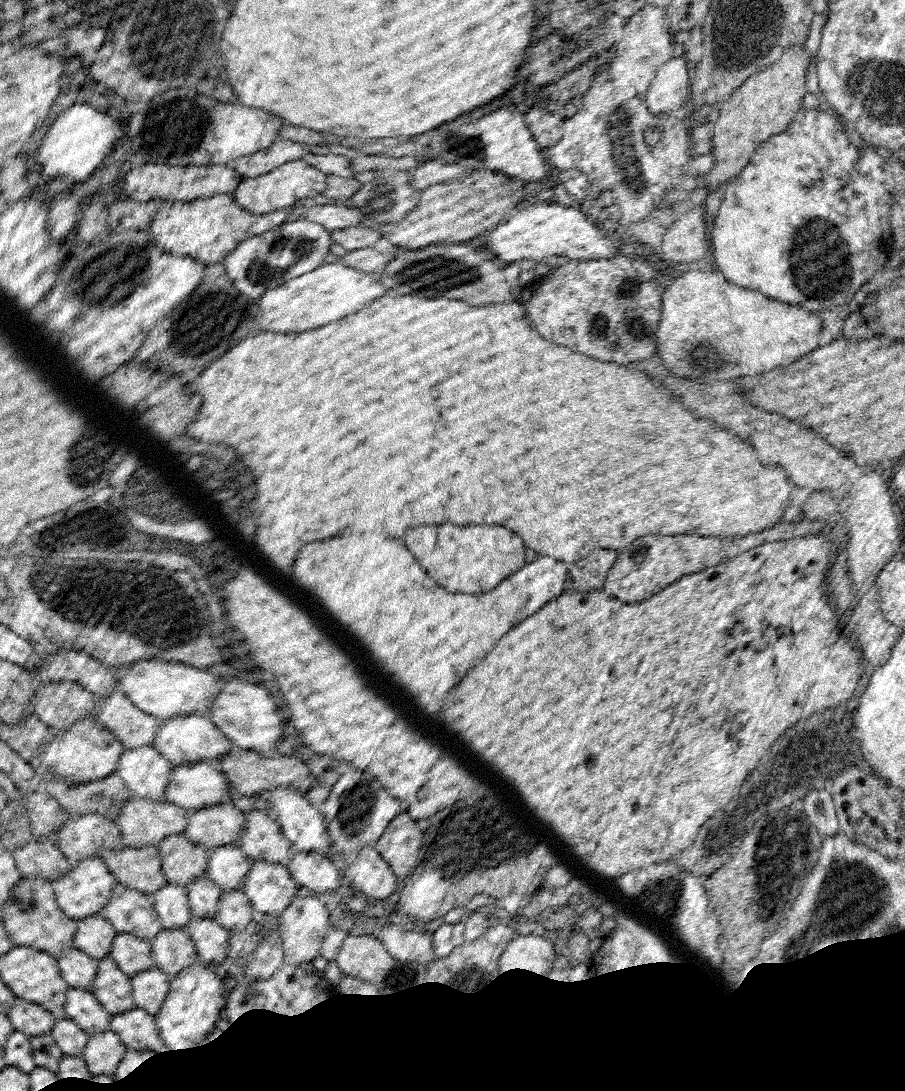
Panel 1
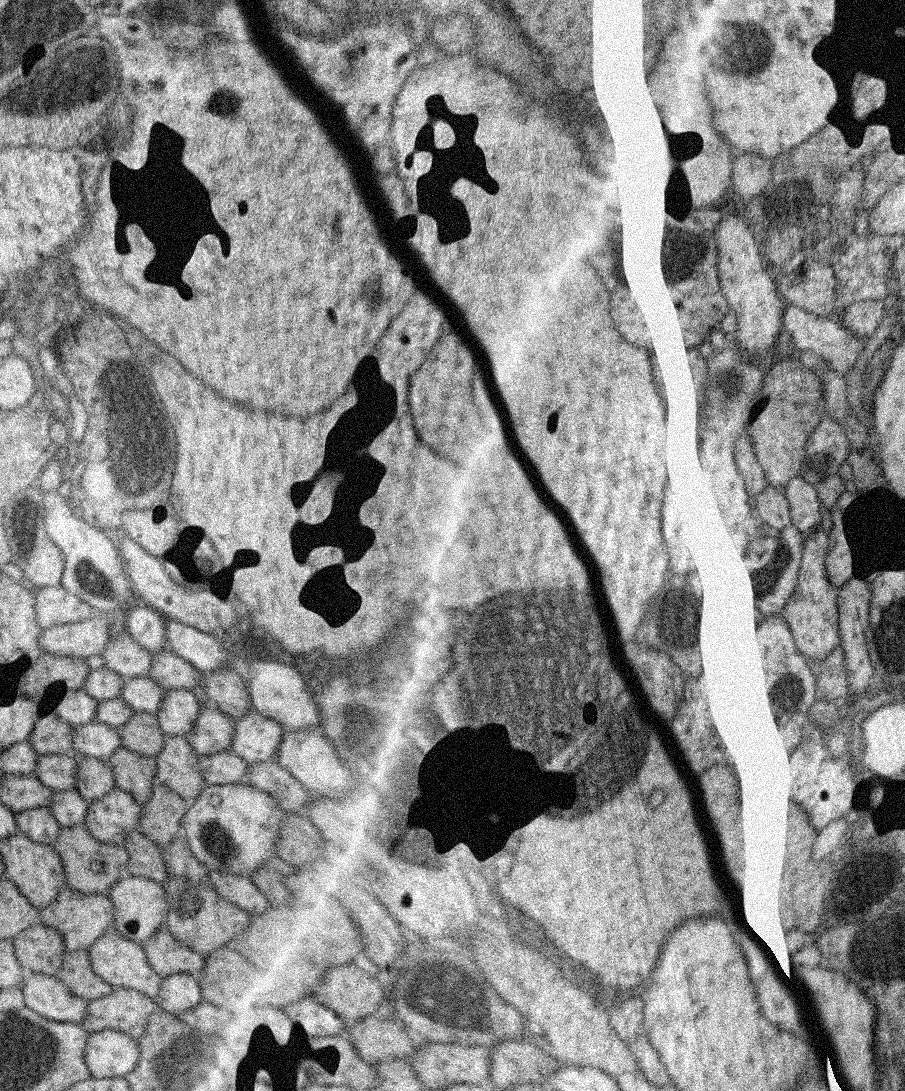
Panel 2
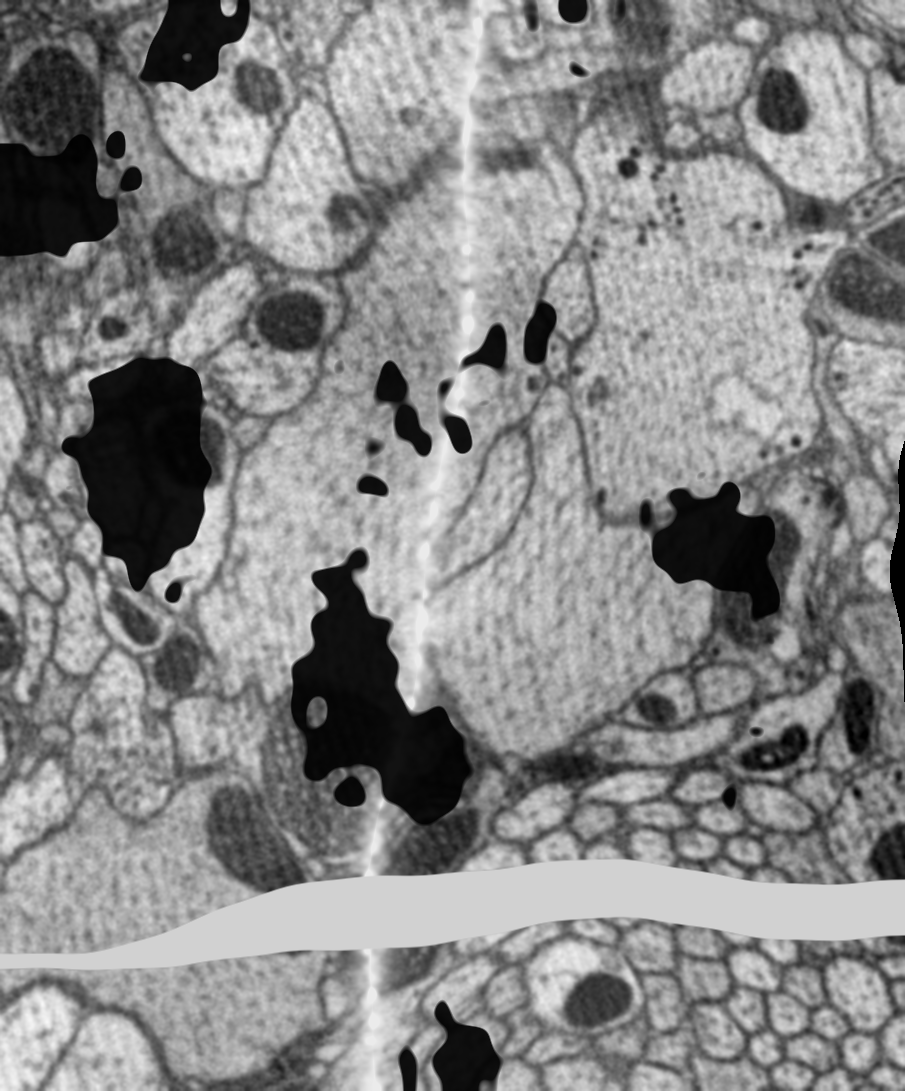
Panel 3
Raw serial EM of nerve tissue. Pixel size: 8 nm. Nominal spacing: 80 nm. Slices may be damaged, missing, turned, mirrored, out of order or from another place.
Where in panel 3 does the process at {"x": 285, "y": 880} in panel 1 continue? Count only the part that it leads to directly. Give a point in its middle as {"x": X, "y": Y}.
{"x": 723, "y": 818}

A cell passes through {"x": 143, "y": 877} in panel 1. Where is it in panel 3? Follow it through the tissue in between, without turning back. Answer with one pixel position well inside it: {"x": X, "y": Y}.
{"x": 701, "y": 980}

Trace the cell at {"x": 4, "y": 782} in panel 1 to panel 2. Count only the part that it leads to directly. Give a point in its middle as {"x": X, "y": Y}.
{"x": 196, "y": 914}

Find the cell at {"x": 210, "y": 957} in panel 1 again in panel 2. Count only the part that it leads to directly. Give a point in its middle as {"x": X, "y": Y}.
{"x": 76, "y": 707}

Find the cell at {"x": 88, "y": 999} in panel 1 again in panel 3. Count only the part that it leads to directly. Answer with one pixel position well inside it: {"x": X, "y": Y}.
{"x": 832, "y": 1089}

